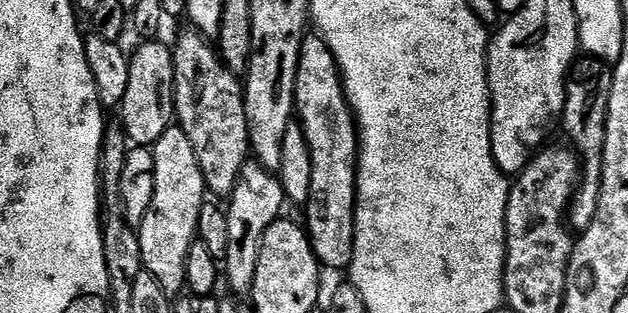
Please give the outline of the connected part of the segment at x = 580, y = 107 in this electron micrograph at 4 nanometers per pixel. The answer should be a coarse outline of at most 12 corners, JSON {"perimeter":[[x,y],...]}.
{"perimeter":[[577,57],[562,130],[582,159],[568,211],[583,232],[598,208],[611,69]]}

